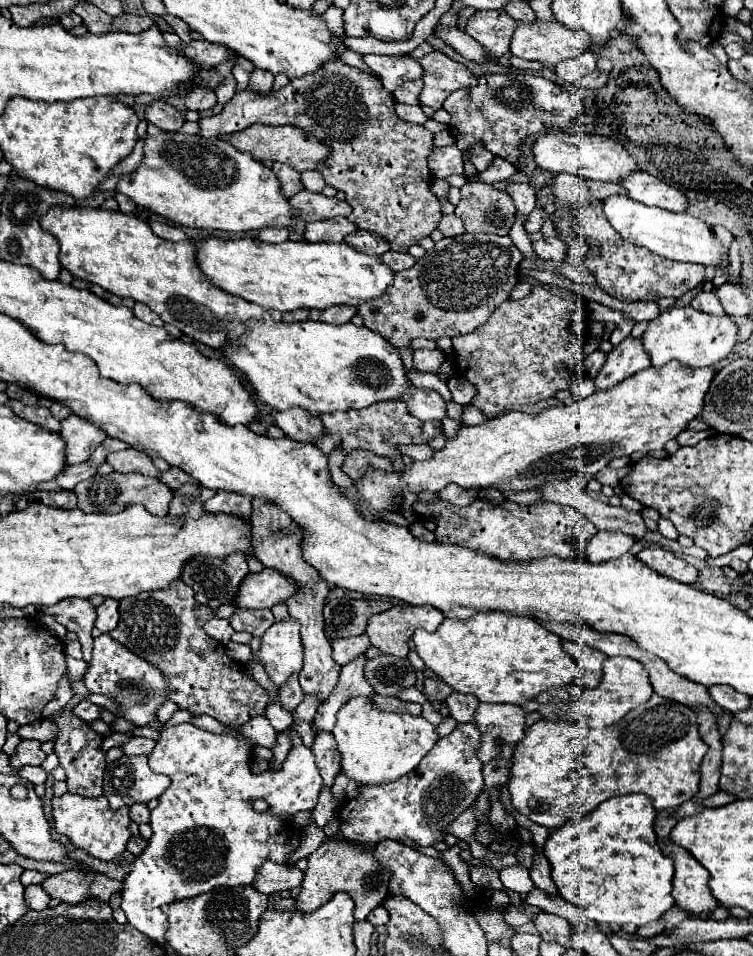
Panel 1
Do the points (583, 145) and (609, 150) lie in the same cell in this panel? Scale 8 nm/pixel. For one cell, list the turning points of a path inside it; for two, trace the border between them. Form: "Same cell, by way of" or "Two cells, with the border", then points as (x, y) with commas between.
Same cell, by way of (595, 152)

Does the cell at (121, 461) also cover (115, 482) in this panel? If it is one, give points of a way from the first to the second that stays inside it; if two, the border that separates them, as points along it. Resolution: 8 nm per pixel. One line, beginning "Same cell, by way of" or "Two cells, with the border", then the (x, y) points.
Two cells, with the border (115, 471), (122, 472), (123, 474), (139, 473), (143, 474), (143, 476), (150, 476), (151, 478), (159, 477)

